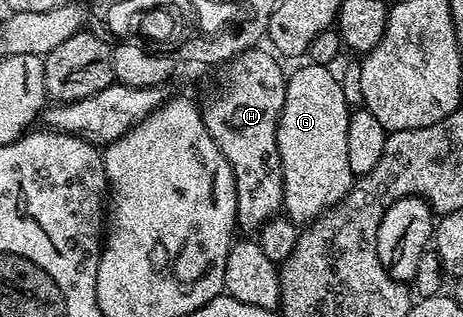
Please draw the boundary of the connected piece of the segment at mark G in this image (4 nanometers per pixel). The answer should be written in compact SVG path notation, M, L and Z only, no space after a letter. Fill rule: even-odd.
M311 62L305 63L305 68L300 68L296 73L287 77L288 85L286 86L286 102L282 106L282 114L280 121L276 127L276 145L278 146L278 154L282 158L282 182L284 183L284 207L283 211L286 213L287 219L291 220L297 226L311 225L323 212L334 207L340 201L348 197L348 192L351 190L354 183L354 177L350 170L350 158L346 155L346 126L348 125L348 113L350 111L346 102L346 97L343 94L343 86L341 84L341 77L335 72L332 73L331 67L314 64Z

